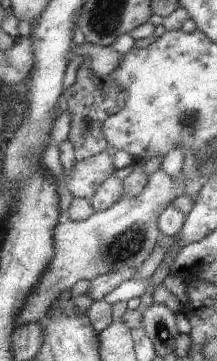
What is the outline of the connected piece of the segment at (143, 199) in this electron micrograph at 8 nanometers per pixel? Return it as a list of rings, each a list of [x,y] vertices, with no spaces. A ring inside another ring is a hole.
[[[163,168],[151,174],[147,186],[138,197],[123,197],[117,204],[104,211],[96,211],[84,221],[65,221],[56,228],[56,251],[50,267],[40,283],[26,300],[18,316],[18,324],[46,322],[54,301],[79,280],[92,281],[98,276],[125,269],[136,269],[151,256],[157,242],[165,238],[159,224],[160,216],[179,196],[194,194],[198,187],[185,184],[185,174],[172,179]]]

